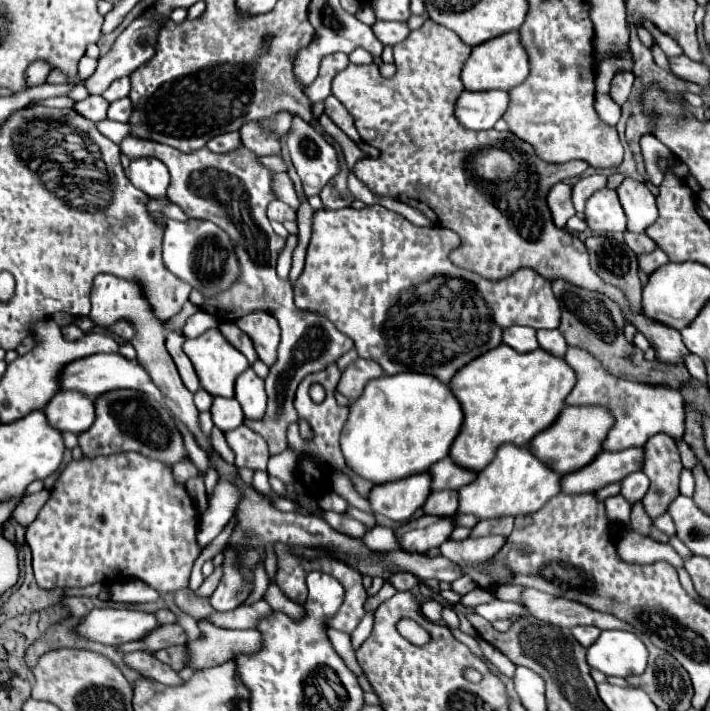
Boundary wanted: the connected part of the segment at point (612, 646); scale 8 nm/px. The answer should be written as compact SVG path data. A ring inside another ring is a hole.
M604 630L588 648L586 662L590 668L606 676L642 674L646 668L648 650L644 642L626 630Z

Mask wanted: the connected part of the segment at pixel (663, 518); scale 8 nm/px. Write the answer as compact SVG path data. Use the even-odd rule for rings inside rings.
M660 514L658 518L654 518L654 520L652 520L652 524L668 536L676 534L674 522L672 522L672 518L670 518L668 514Z

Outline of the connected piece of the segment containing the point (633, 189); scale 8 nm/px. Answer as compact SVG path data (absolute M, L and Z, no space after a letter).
M626 178L616 192L620 196L620 204L628 218L628 228L626 228L628 232L636 232L636 234L646 232L646 228L658 220L656 198L642 182L634 182Z

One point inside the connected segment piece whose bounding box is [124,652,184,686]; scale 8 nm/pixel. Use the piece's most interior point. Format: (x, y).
(145, 664)

